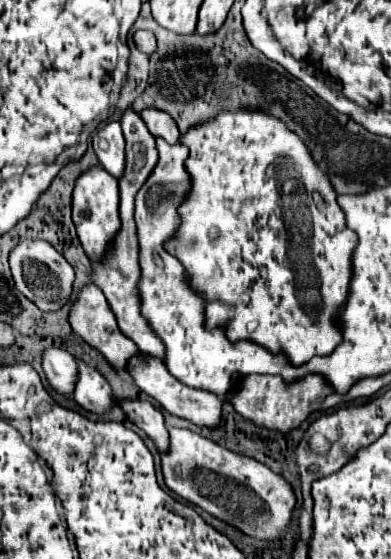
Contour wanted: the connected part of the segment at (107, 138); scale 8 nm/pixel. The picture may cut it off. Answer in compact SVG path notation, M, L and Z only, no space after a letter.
M110 122L106 128L102 128L92 138L92 146L100 160L100 166L114 178L122 178L126 156L124 156L124 136L120 122Z

